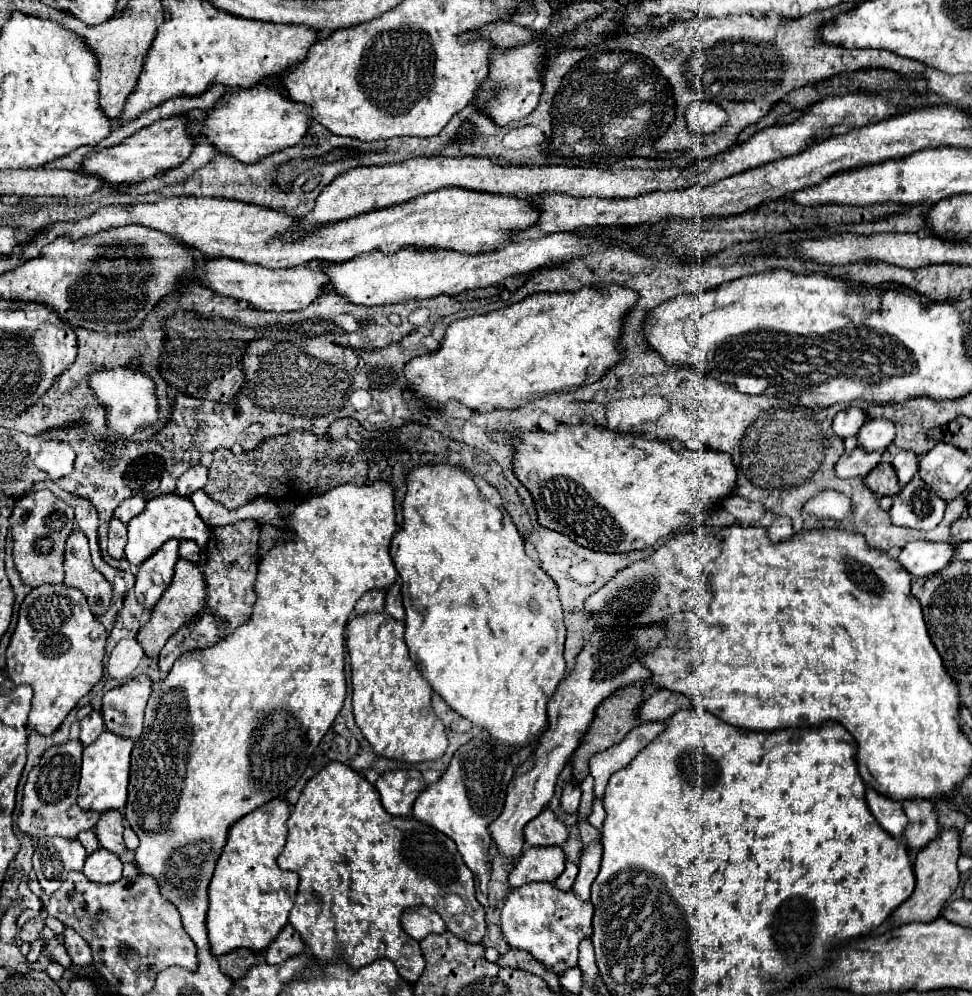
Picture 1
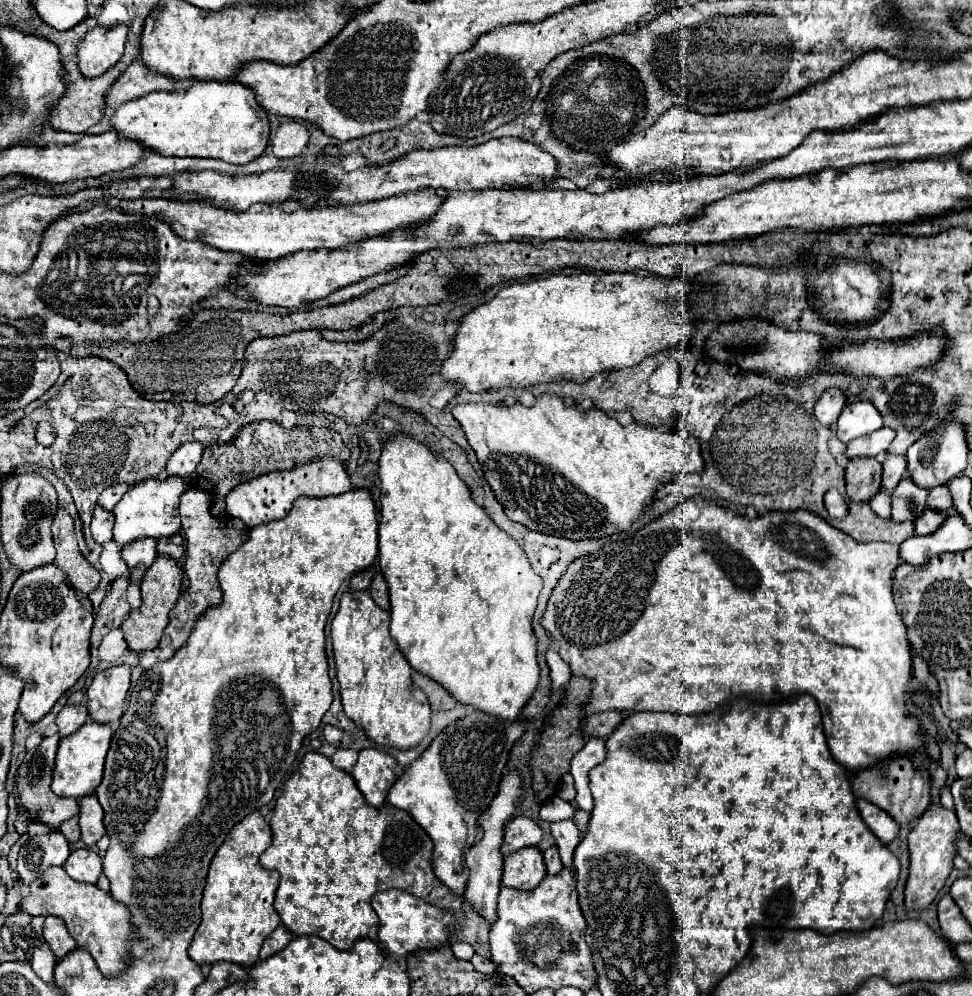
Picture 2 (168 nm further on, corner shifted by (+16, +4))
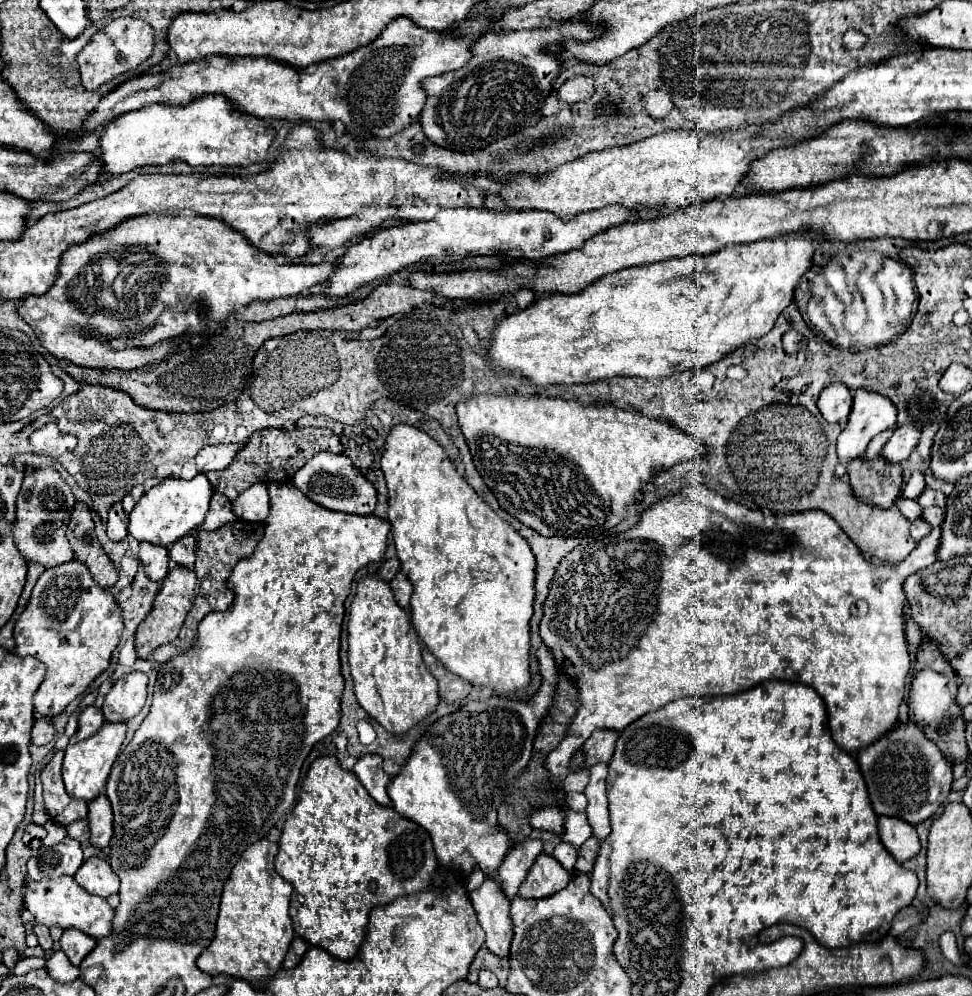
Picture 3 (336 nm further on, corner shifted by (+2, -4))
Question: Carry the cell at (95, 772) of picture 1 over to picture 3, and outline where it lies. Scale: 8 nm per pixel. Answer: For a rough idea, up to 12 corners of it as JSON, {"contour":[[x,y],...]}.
{"contour":[[104,724],[66,748],[66,792],[94,800],[126,738],[126,724]]}

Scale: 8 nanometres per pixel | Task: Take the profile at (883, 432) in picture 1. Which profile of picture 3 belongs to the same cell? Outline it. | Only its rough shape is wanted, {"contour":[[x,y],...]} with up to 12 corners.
{"contour":[[856,390],[838,436],[840,466],[896,426],[886,396]]}

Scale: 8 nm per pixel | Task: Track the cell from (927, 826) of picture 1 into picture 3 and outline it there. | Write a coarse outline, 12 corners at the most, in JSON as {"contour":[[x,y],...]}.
{"contour":[[916,724],[858,754],[872,808],[912,826],[952,790]]}

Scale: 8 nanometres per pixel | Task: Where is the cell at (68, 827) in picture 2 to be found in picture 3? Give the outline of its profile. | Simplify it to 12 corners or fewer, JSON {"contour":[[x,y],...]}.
{"contour":[[78,820],[66,826],[66,836],[78,842],[90,838],[86,820]]}

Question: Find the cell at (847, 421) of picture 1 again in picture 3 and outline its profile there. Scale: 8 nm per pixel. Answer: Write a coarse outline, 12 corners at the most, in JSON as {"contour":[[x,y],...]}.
{"contour":[[830,384],[818,398],[828,422],[846,422],[852,410],[852,392]]}

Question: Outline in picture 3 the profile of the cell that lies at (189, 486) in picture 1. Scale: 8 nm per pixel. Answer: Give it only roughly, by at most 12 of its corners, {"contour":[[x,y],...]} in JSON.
{"contour":[[236,444],[204,446],[196,454],[200,474],[226,468]]}

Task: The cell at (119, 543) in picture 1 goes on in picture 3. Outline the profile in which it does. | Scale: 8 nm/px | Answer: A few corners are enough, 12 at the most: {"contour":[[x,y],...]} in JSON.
{"contour":[[116,502],[108,512],[106,534],[112,542],[128,536],[128,514]]}

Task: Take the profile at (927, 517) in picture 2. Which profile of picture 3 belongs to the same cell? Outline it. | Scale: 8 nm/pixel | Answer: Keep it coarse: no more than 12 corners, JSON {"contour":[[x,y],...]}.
{"contour":[[924,518],[912,522],[910,536],[920,542],[932,526]]}

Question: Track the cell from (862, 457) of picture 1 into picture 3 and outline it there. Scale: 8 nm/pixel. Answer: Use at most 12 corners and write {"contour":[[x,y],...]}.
{"contour":[[896,428],[880,452],[890,464],[904,462],[916,448],[918,430]]}

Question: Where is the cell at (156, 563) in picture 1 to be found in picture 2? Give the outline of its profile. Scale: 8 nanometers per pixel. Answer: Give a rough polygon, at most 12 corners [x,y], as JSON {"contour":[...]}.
{"contour":[[156,538],[122,548],[132,580],[140,582],[156,560]]}

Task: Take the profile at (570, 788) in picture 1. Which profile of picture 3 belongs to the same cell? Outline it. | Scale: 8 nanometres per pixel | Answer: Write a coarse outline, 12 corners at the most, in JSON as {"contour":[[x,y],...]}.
{"contour":[[544,808],[532,814],[532,826],[564,832],[564,810]]}

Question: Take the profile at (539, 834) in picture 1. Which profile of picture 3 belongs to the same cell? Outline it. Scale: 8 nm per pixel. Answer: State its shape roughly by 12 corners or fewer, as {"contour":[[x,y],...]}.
{"contour":[[542,840],[514,844],[498,868],[508,898],[516,896],[538,854]]}

